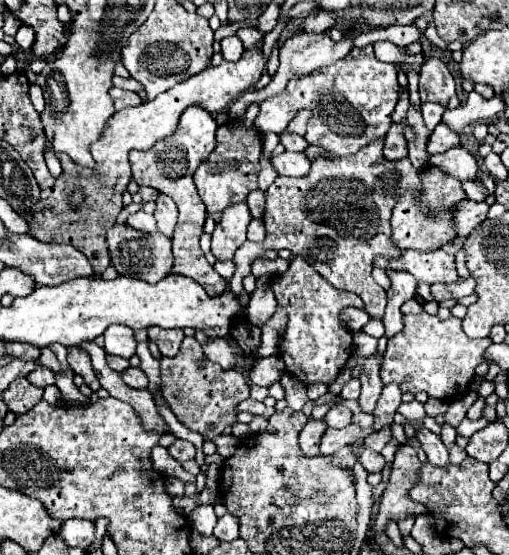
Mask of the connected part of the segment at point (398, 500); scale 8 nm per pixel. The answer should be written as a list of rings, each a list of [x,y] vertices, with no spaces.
[[[404,445],[396,451],[396,459],[392,465],[388,487],[382,493],[380,509],[374,521],[374,533],[384,533],[390,521],[400,521],[408,517],[416,517],[418,513],[426,513],[422,503],[414,503],[410,499],[410,489],[418,483],[418,469],[422,467],[414,447]]]

